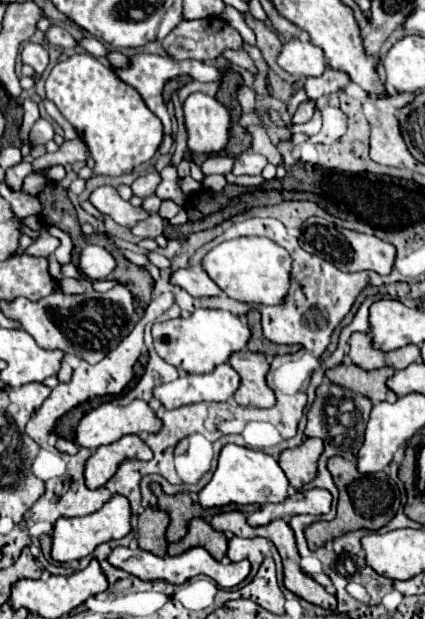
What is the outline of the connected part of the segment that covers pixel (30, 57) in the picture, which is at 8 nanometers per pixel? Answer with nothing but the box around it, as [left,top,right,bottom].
[20,43,48,73]

